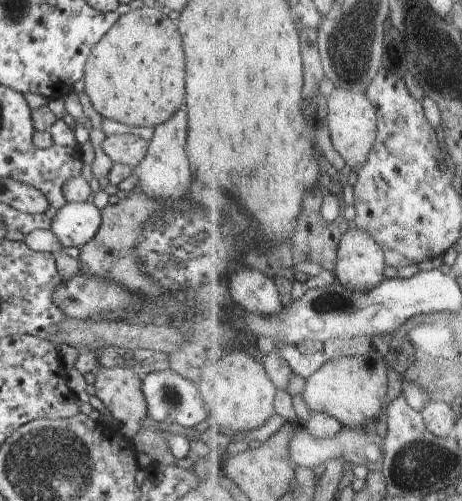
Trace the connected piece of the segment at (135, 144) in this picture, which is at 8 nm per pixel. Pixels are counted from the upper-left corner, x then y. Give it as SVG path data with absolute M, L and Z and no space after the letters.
M130 133L111 135L102 142L103 151L113 163L130 165L132 168L143 161L148 145L149 141Z

